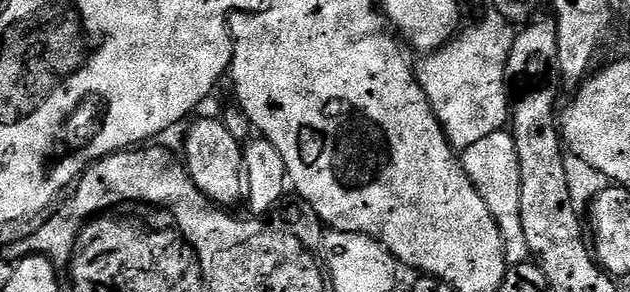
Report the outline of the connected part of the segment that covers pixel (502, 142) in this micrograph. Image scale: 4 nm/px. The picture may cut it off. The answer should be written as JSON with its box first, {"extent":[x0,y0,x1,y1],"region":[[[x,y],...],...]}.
{"extent":[462,130,529,264],"region":[[[511,130],[490,133],[483,141],[470,145],[462,153],[464,172],[470,177],[474,189],[486,201],[486,209],[498,221],[498,229],[502,233],[504,252],[509,264],[522,263],[529,258],[526,245],[526,233],[522,233],[522,217],[520,216],[520,194],[522,194],[522,177],[518,173],[518,153],[514,149],[514,137]]]}

